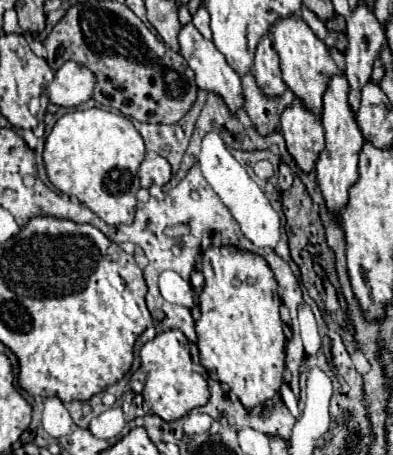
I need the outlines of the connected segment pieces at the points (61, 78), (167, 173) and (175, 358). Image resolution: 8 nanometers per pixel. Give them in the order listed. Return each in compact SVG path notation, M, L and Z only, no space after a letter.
M66 61L56 71L54 81L48 87L48 97L54 105L78 107L92 97L94 85L96 85L96 75L86 65Z
M148 155L140 165L138 177L140 177L142 187L150 187L150 185L164 187L172 177L172 169L170 169L170 163L164 157Z
M172 329L156 335L140 349L140 359L142 359L140 369L144 369L146 373L146 387L142 391L142 397L150 407L150 411L160 419L176 421L194 407L208 403L210 399L208 381L194 371L194 363L188 351L188 339L182 331Z

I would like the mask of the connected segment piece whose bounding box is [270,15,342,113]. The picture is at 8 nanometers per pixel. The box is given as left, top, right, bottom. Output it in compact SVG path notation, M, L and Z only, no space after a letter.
M288 15L288 17L276 19L270 29L270 37L272 37L272 47L280 57L280 69L282 69L284 83L294 91L296 97L300 97L306 103L306 107L310 111L320 113L322 95L328 85L328 79L336 73L342 73L338 69L338 65L334 63L328 47L312 33L308 23L304 19L300 19L298 15Z

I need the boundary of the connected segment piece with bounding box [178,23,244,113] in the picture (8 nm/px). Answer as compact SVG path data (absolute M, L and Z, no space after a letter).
M194 23L182 25L182 29L178 33L178 45L180 45L180 55L188 61L188 65L196 73L198 87L220 95L224 99L224 103L228 105L228 109L232 113L236 113L236 109L242 107L242 103L244 103L244 99L242 99L242 85L240 85L240 75L226 63L226 57L214 47L212 41L204 39L200 35L200 31L194 27Z

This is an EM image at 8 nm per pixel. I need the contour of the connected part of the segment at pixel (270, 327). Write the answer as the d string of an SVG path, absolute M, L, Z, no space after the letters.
M210 245L202 253L202 275L204 287L200 293L200 319L196 321L196 335L198 335L198 349L200 349L200 363L204 369L220 383L226 383L234 393L238 393L242 405L246 409L254 409L256 405L264 405L266 399L274 397L274 391L282 385L284 373L284 333L282 333L282 319L278 313L280 297L278 297L278 283L274 279L272 269L268 263L250 251L238 249L234 245Z

